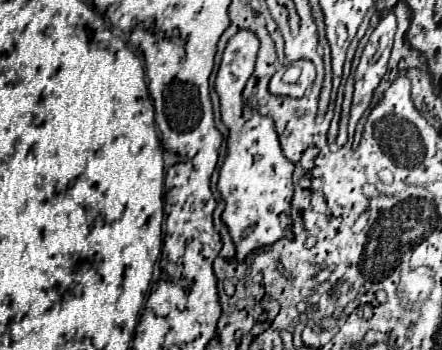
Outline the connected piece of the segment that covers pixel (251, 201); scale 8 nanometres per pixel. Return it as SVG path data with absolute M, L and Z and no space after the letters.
M237 31L225 47L223 61L215 79L215 89L221 97L221 119L229 129L227 155L219 171L219 193L225 201L221 213L223 223L235 243L235 261L245 261L261 247L273 245L283 237L293 239L291 231L291 199L293 199L293 169L295 165L283 155L279 137L271 117L259 115L259 111L243 103L241 91L247 79L253 75L255 59L259 51L259 39L253 31Z

